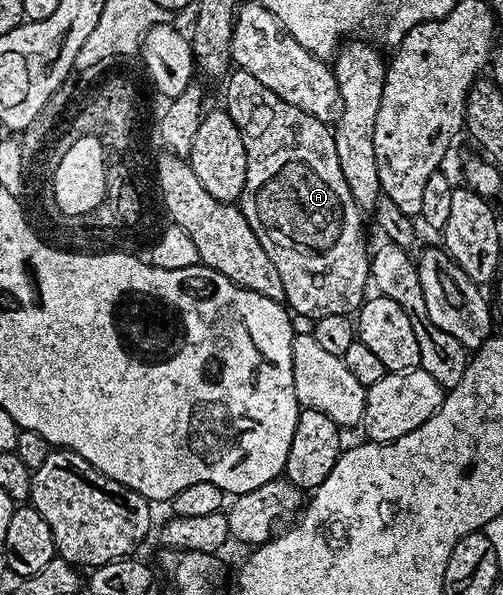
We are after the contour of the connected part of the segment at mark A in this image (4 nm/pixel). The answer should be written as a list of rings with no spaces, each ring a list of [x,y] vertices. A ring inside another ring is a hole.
[[[233,71],[227,77],[227,84],[226,110],[234,118],[234,126],[238,126],[246,146],[246,186],[238,207],[246,222],[250,222],[250,230],[258,234],[262,250],[266,250],[270,262],[278,269],[287,307],[297,317],[309,316],[312,322],[326,318],[326,314],[352,316],[364,303],[370,288],[370,244],[368,248],[364,241],[362,209],[354,202],[354,194],[350,194],[350,186],[346,186],[342,174],[342,162],[338,162],[333,129],[325,121],[314,118],[314,114],[282,102],[254,74]]]

